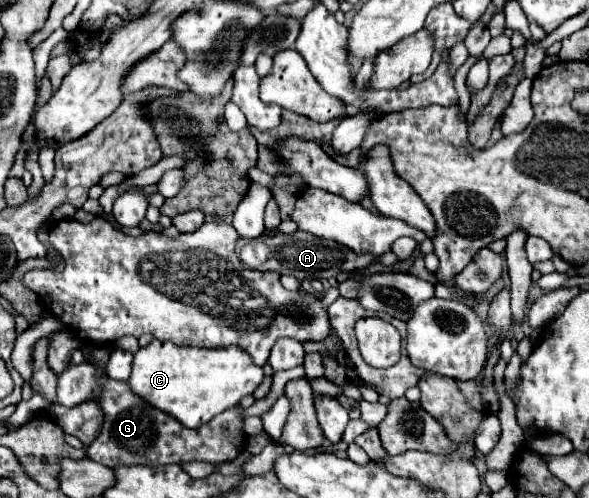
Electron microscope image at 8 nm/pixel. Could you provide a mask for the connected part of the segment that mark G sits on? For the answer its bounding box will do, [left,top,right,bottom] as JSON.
[56,361,246,467]

